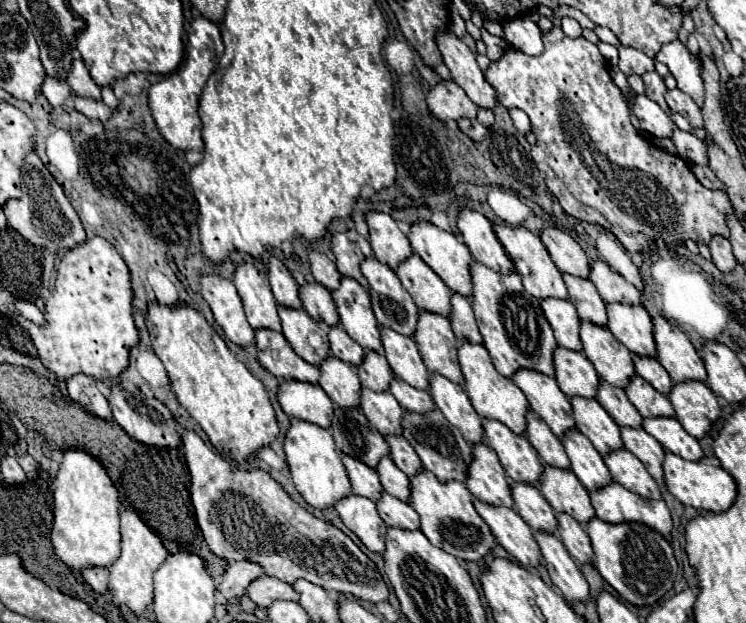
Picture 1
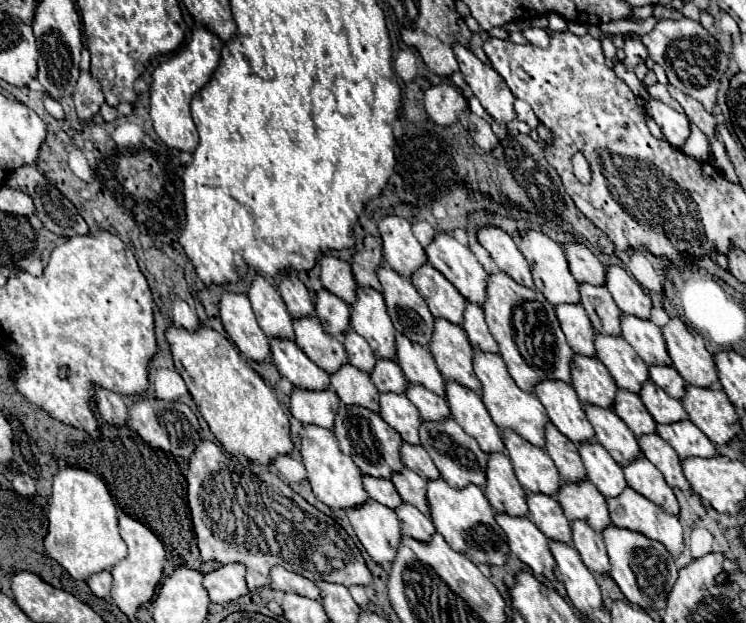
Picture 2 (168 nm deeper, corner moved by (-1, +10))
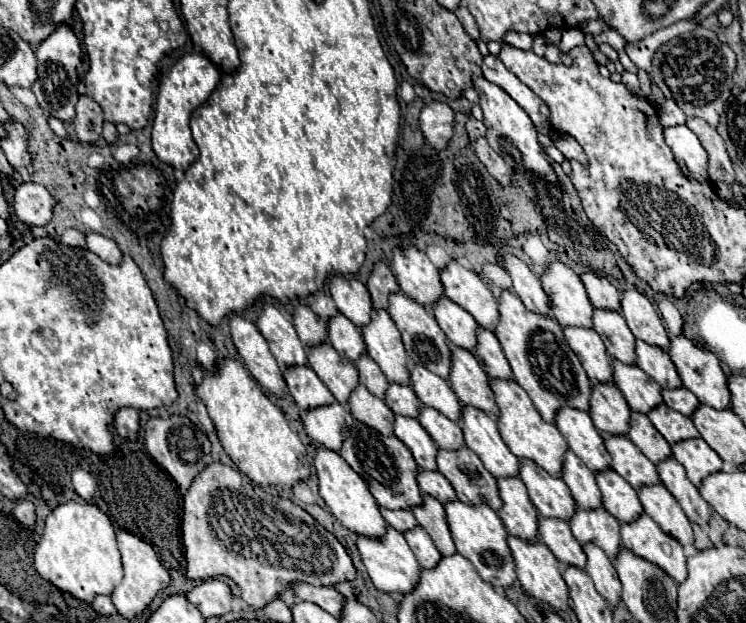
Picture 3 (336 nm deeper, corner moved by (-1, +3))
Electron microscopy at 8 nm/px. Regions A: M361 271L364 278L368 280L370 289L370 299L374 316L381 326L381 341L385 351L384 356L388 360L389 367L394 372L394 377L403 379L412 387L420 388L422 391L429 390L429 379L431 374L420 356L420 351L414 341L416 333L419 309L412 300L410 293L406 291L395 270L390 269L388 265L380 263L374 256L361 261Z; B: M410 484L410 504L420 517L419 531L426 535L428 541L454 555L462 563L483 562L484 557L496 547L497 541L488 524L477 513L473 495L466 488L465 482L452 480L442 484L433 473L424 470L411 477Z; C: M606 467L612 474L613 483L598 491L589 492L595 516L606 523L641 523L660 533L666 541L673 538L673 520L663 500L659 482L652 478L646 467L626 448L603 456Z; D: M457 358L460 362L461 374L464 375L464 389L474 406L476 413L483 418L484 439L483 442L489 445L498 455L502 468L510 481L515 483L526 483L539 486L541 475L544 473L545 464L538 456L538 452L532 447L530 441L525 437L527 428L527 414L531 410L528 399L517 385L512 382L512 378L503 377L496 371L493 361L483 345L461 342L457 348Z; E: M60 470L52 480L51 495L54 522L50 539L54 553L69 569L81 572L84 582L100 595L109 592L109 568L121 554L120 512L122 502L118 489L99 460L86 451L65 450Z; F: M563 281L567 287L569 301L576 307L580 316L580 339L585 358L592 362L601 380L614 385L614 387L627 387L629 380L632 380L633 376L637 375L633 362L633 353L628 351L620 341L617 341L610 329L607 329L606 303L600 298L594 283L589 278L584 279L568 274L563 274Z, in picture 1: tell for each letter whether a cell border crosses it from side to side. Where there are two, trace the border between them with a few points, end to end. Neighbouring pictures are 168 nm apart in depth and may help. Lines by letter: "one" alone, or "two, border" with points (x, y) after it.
A: two, border (381, 327), (385, 326), (412, 337)
B: one
C: two, border (613, 482), (618, 482), (645, 498), (662, 500)
D: two, border (483, 420), (485, 418), (494, 418), (505, 424), (512, 431), (524, 436)
E: two, border (108, 568), (105, 566), (91, 566), (80, 571)
F: two, border (581, 321), (588, 320), (606, 327)

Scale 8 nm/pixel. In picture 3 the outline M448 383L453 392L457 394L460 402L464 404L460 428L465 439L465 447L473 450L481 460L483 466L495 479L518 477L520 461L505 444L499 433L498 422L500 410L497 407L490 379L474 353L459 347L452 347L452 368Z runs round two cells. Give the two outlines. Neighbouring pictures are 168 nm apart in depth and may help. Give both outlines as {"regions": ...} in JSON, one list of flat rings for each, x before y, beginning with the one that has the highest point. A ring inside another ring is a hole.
{"regions":[[[452,347,452,368,448,383,464,407,477,408,494,418,499,417,490,379,474,353]],[[471,406,464,407,460,428,465,447,473,450,495,479,518,477,520,461,505,444,496,418]]]}

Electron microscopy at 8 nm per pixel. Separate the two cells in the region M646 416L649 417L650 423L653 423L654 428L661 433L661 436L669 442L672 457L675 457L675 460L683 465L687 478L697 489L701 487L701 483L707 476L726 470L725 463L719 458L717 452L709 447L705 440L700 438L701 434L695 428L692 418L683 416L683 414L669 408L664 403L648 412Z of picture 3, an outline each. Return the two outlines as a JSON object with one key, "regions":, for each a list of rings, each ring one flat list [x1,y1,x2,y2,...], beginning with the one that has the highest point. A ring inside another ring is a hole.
{"regions":[[[664,403,648,412,646,416,649,417,650,423,653,423,654,428,661,433,661,436,669,442,669,445,701,437,692,418,683,416]],[[702,438,683,440,671,445,672,457,683,465,689,481,699,489,707,476,726,470,717,452]]]}

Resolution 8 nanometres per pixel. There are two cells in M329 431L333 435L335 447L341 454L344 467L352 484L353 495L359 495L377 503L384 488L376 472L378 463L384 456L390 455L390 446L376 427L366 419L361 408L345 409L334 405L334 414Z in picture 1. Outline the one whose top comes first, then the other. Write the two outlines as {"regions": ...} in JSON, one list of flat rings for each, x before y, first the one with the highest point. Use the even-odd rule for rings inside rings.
{"regions":[[[334,405,329,431,340,454,362,461,372,469,376,470,379,461,390,455,386,439,366,419,361,408,345,409]],[[341,454,341,457,352,484,353,495,366,497,366,499,377,503,381,499,381,492,384,492,384,488,376,470,349,455]]]}

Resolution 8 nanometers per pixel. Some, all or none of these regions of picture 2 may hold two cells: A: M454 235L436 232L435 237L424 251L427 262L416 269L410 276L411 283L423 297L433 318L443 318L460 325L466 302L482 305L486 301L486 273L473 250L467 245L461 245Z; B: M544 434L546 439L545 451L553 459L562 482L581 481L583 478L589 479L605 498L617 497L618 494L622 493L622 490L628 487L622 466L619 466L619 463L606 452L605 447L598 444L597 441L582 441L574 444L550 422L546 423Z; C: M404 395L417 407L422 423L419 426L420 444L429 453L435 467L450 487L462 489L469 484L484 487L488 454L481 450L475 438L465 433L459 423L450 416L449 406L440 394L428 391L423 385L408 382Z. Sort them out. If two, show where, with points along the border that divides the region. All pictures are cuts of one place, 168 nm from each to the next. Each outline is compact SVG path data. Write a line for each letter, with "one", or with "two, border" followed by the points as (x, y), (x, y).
A: two, border (427, 262), (434, 266), (466, 301)
B: two, border (576, 444), (576, 451), (581, 459), (586, 477)
C: two, border (449, 416), (440, 420), (422, 420)

